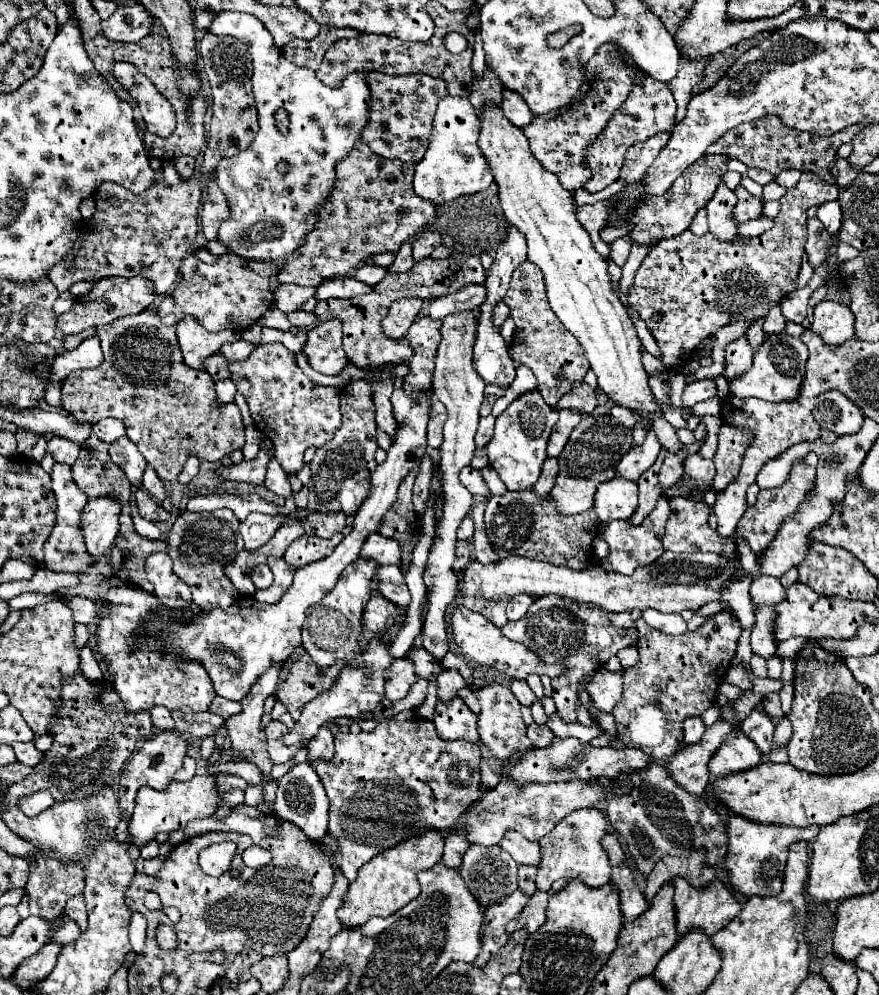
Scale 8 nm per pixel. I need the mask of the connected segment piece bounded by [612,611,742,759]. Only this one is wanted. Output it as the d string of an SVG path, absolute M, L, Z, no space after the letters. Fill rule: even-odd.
M722 611L718 615L708 617L708 621L704 625L700 625L698 629L688 631L686 635L678 635L678 637L650 629L642 619L636 621L636 629L638 629L638 637L640 637L638 639L640 661L638 661L638 665L624 669L622 699L614 707L612 715L614 715L616 729L620 733L624 747L634 747L634 749L646 751L652 759L670 759L682 745L684 719L698 717L702 711L706 711L708 707L714 705L718 687L720 687L720 683L724 683L726 669L730 667L730 661L736 653L742 627L732 613Z

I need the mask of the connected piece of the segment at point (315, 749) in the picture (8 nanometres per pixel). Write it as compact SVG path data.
M322 725L322 729L314 735L314 739L308 741L308 761L330 761L334 757L334 735L330 735L328 725Z

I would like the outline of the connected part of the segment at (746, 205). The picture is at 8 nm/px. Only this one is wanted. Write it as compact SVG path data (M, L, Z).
M744 185L736 187L736 195L738 195L738 205L734 209L734 217L736 217L738 223L750 221L750 219L758 219L762 215L764 201L760 197L754 197L752 193L748 193L744 189Z

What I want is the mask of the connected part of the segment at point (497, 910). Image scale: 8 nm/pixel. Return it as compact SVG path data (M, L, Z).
M518 889L514 891L504 903L488 907L484 911L486 919L482 923L482 951L478 953L478 957L474 959L476 967L484 967L488 963L488 959L506 945L508 935L504 931L504 927L518 917L518 913L524 909L524 905L528 903L528 897Z

